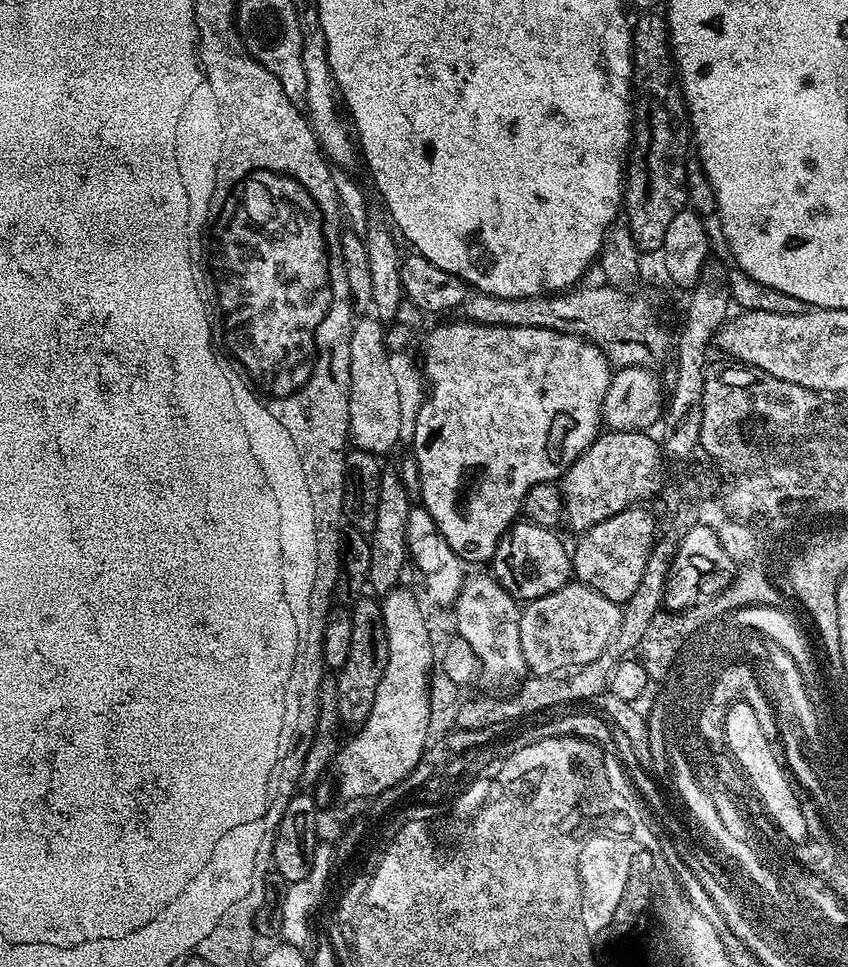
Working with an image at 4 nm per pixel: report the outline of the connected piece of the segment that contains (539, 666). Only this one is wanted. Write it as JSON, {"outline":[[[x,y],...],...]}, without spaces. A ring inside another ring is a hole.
{"outline":[[[569,582],[552,594],[527,601],[520,613],[522,655],[527,671],[534,676],[554,677],[571,673],[603,654],[617,637],[617,629],[617,604],[579,582]]]}

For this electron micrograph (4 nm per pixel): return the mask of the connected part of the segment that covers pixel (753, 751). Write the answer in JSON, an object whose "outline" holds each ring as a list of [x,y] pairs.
{"outline":[[[741,698],[730,706],[728,713],[723,715],[728,720],[728,734],[732,748],[735,748],[741,764],[748,768],[748,776],[752,776],[753,783],[760,788],[760,795],[763,795],[765,804],[768,804],[771,815],[776,816],[776,820],[780,822],[780,827],[784,828],[788,836],[807,840],[810,836],[810,832],[808,832],[810,822],[801,819],[798,807],[800,801],[797,796],[792,795],[791,789],[788,788],[788,781],[784,780],[783,773],[776,766],[772,753],[765,744],[764,732],[757,724],[756,717],[752,715],[751,706],[752,704],[747,699]]]}

